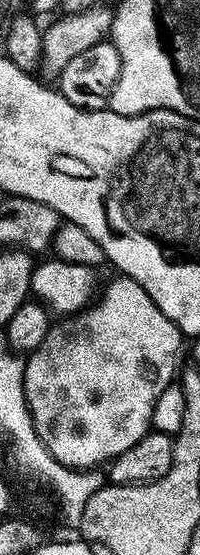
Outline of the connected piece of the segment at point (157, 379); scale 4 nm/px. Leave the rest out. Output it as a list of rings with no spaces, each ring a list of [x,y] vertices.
[[[117,275],[114,278],[114,281],[102,293],[100,290],[99,296],[92,304],[82,309],[80,313],[62,320],[65,321],[62,325],[54,324],[43,339],[41,346],[28,354],[27,360],[23,365],[25,404],[29,410],[29,416],[33,418],[33,428],[37,430],[38,437],[45,444],[49,453],[69,471],[73,471],[73,469],[89,469],[92,465],[102,464],[101,466],[104,466],[112,461],[113,458],[118,457],[123,451],[127,451],[127,447],[134,445],[142,435],[150,432],[155,403],[159,399],[159,395],[171,384],[175,374],[178,372],[177,352],[181,349],[181,341],[183,342],[182,333],[177,330],[175,323],[171,323],[171,319],[167,319],[167,315],[163,315],[159,311],[159,307],[155,307],[151,295],[147,295],[147,291],[143,291],[143,287],[139,287],[139,283],[135,283],[130,277],[124,275]]]

